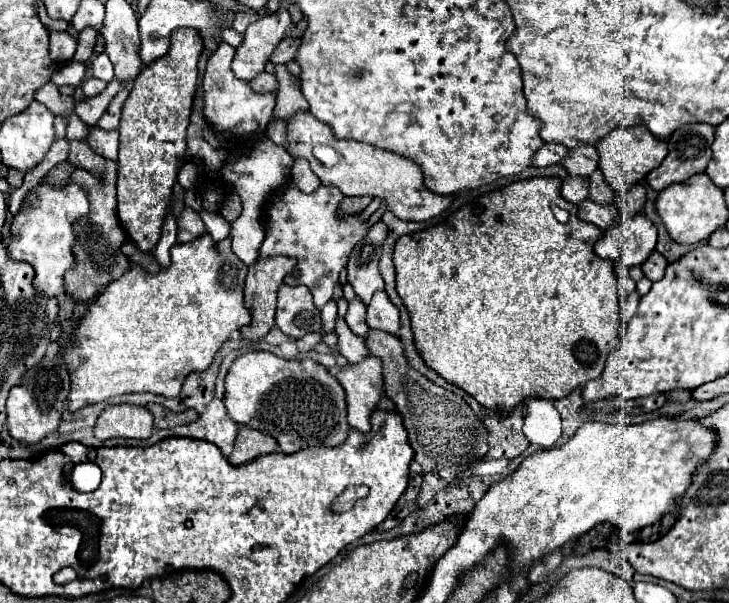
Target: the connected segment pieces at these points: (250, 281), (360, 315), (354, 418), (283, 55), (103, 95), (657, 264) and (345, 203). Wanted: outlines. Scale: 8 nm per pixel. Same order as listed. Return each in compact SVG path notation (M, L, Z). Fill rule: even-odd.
M272 256L268 260L258 258L248 266L246 286L244 286L244 306L250 310L252 324L240 328L242 338L258 340L270 332L274 326L276 312L276 292L284 276L296 266L296 260L286 256Z
M352 300L350 304L348 304L348 312L346 312L346 324L348 324L348 328L356 334L356 336L368 336L370 334L370 328L368 328L368 324L366 324L366 306L364 304L360 304L360 300Z
M368 356L362 364L342 368L338 382L346 390L350 426L368 434L370 414L378 408L378 402L384 396L382 362L376 356Z
M284 38L284 40L278 44L278 48L276 48L276 52L272 54L270 60L272 60L274 64L288 64L290 60L294 60L300 44L302 44L300 38Z
M114 78L112 82L108 82L108 86L104 88L104 92L100 92L98 96L92 96L92 98L86 98L82 102L76 102L74 104L74 114L86 122L88 126L96 126L100 116L106 112L110 100L114 98L114 94L122 88L122 84Z
M652 252L652 256L642 264L642 272L650 282L658 282L660 276L664 276L668 262L664 260L664 256L660 252Z
M368 196L345 197L342 200L342 206L340 206L340 214L362 212L370 202L372 202L372 198Z

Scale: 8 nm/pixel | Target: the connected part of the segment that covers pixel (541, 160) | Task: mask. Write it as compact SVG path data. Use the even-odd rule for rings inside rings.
M544 144L540 148L540 152L536 152L532 164L534 166L552 166L552 164L560 164L564 160L564 156L568 156L568 148L560 146L560 144Z

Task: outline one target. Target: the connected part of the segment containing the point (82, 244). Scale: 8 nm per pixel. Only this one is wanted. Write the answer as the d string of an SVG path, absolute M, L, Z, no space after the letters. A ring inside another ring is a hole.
M112 160L106 162L104 182L100 182L96 176L92 176L90 172L86 172L82 168L76 168L70 180L80 184L88 192L90 214L84 216L84 220L80 220L76 224L76 234L78 234L78 240L74 244L76 266L72 270L68 270L66 294L72 300L88 302L94 296L98 296L104 290L104 286L108 286L112 280L120 278L130 268L128 258L120 252L120 246L124 244L126 234L122 232L118 218L116 218L116 162L112 162Z

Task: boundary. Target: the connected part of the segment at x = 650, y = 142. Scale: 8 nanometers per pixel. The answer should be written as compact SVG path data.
M630 126L630 128L618 128L612 130L608 136L604 136L598 142L598 154L600 162L598 168L604 174L604 180L616 190L616 192L628 192L634 184L638 184L650 170L654 170L664 158L666 158L666 144L662 140L656 140L652 132L644 126Z

